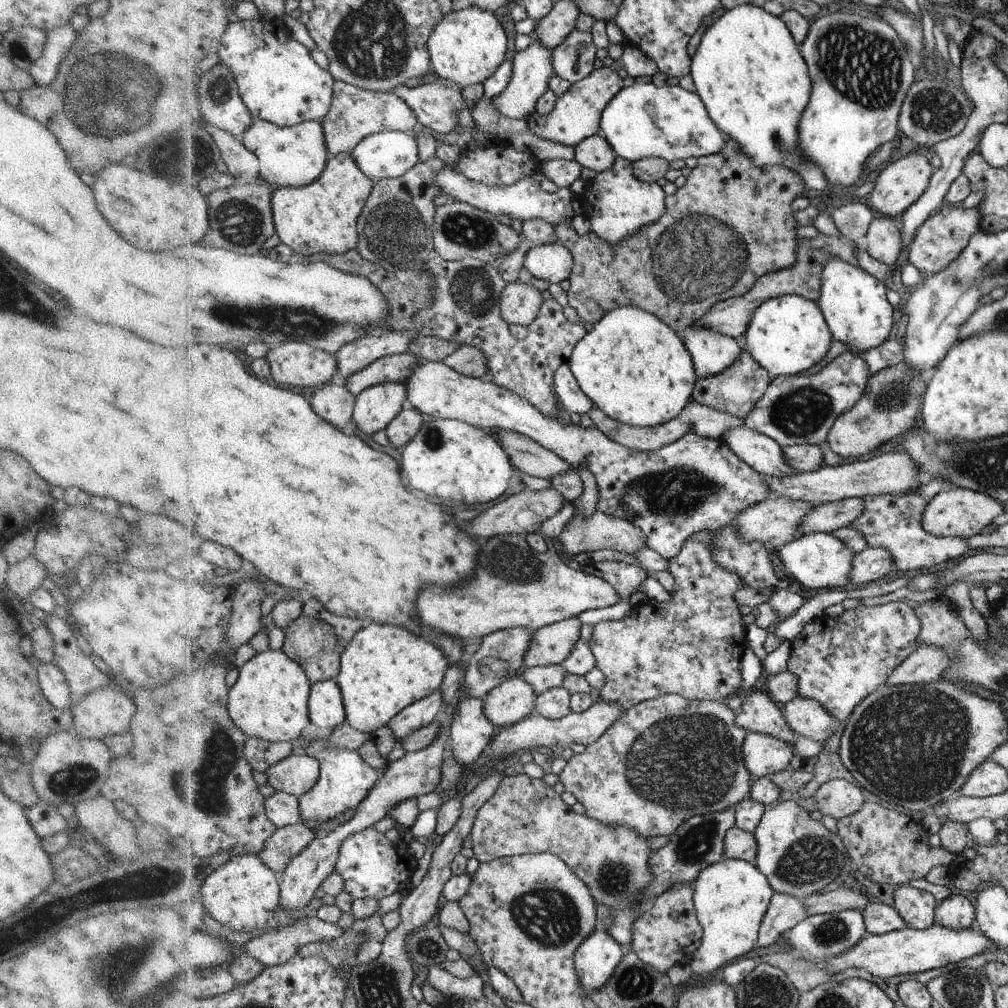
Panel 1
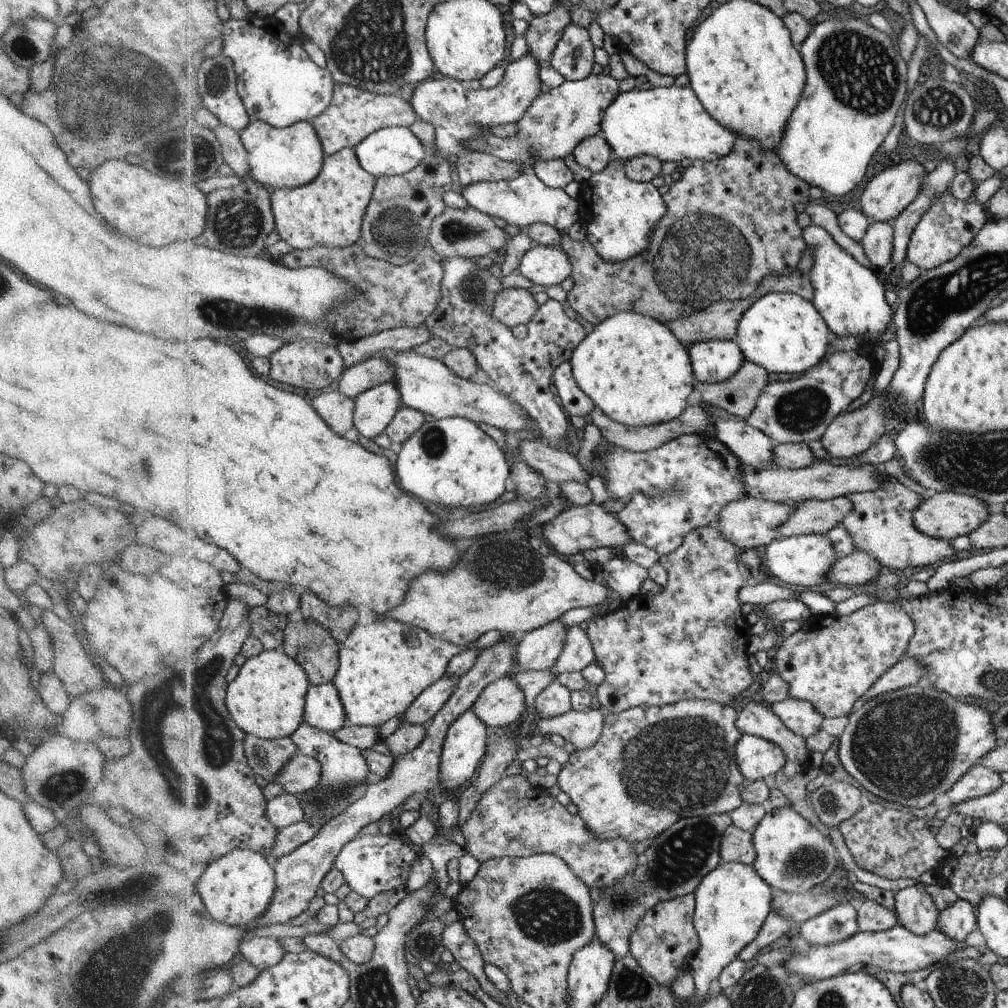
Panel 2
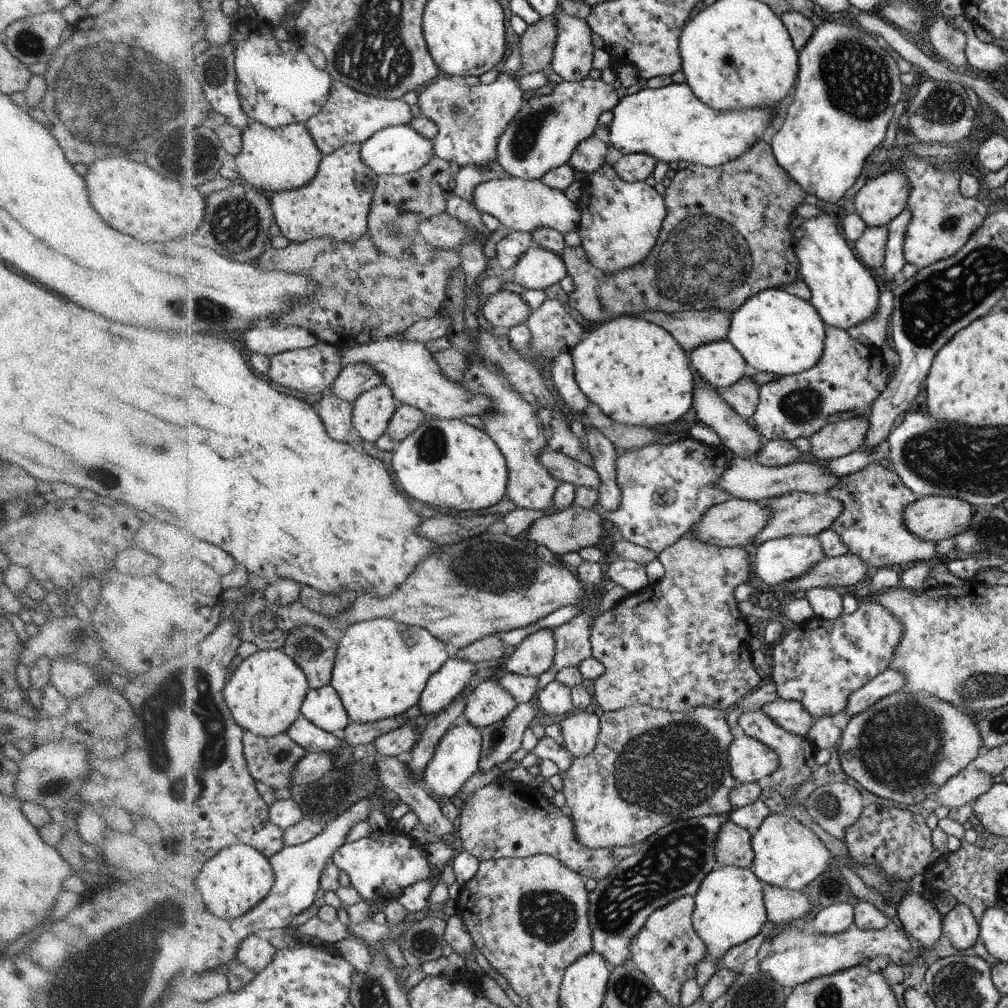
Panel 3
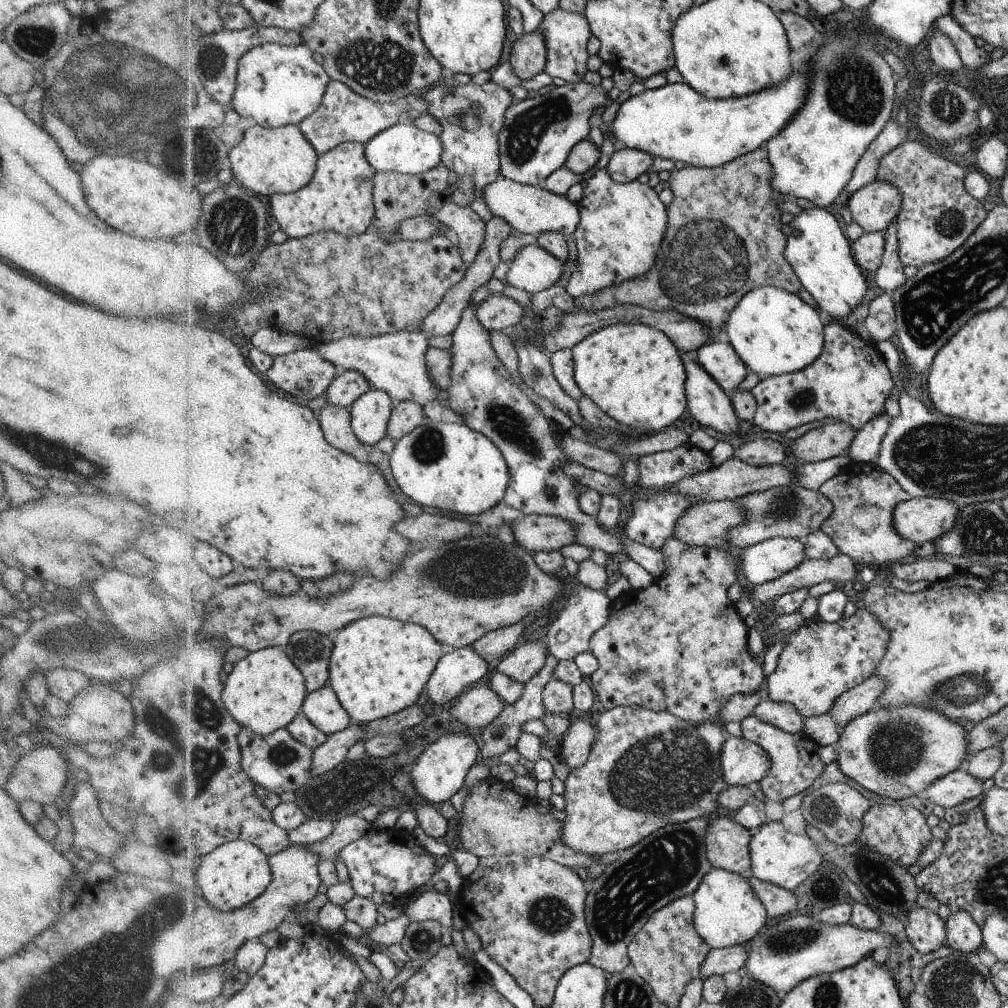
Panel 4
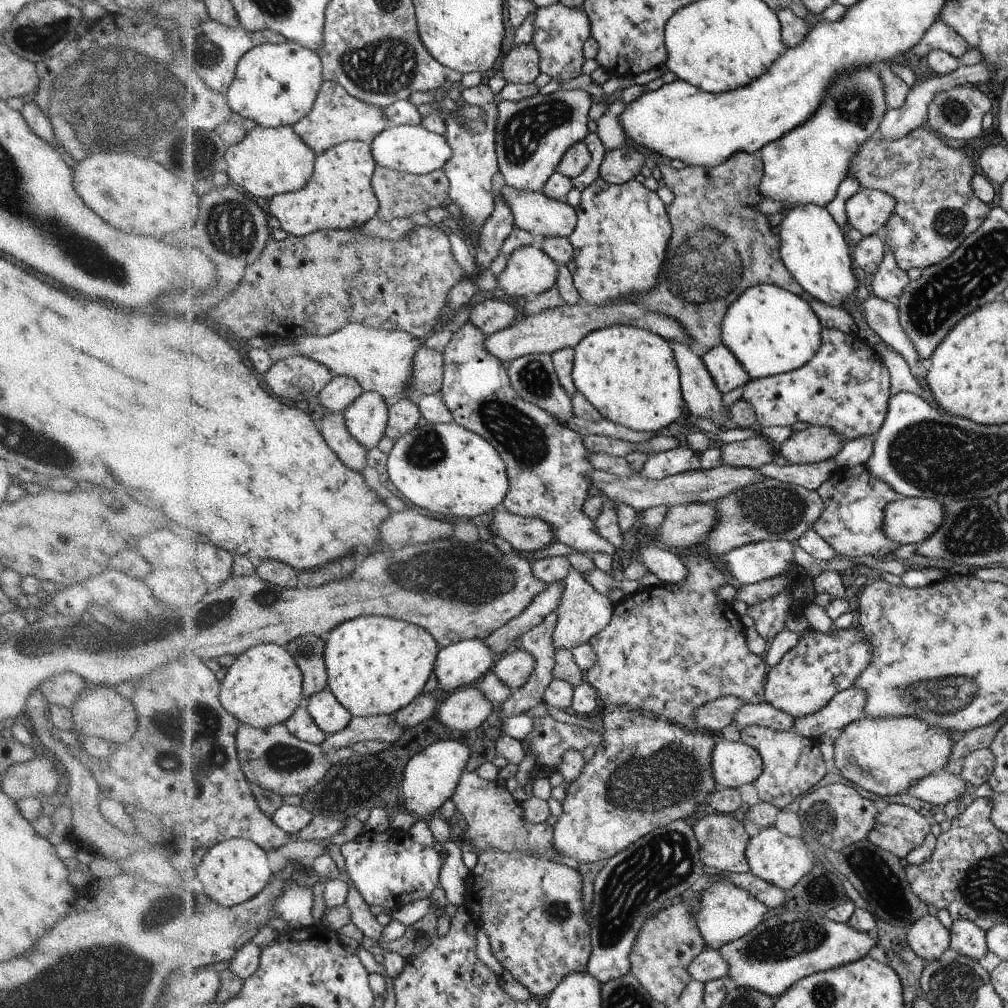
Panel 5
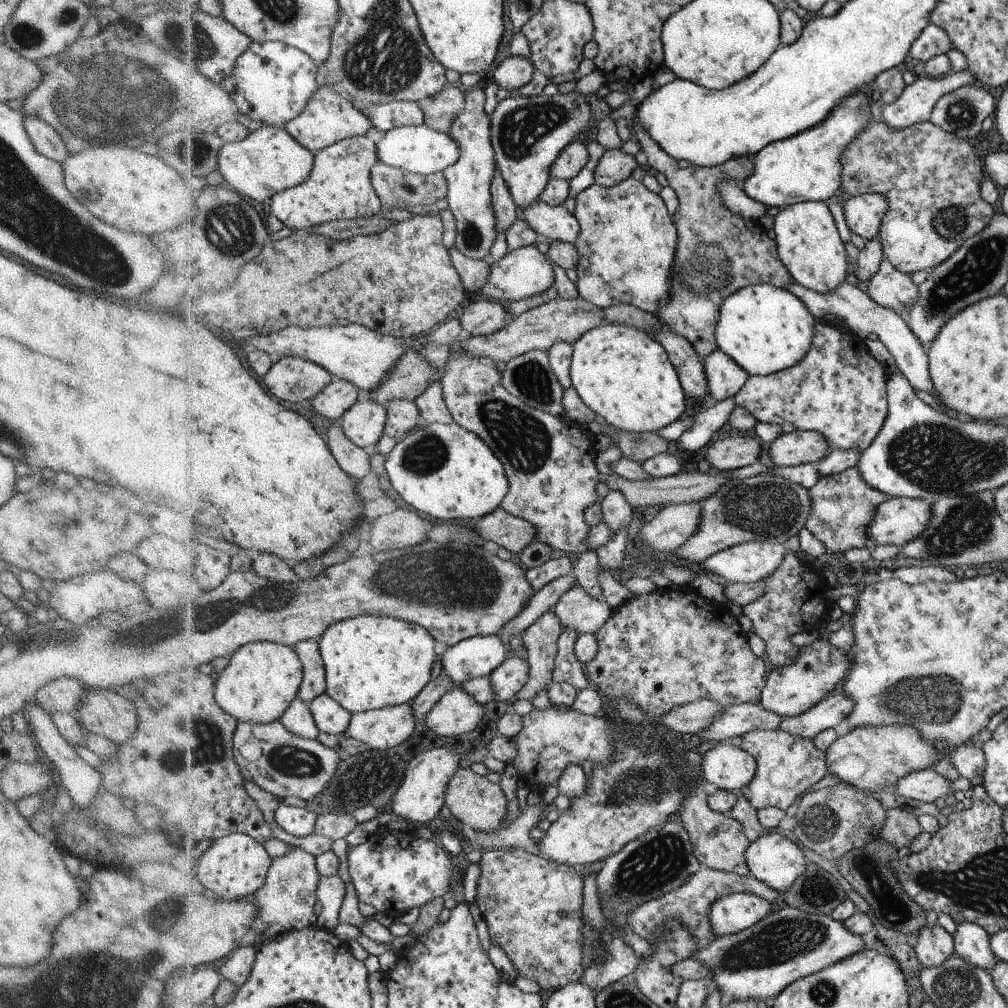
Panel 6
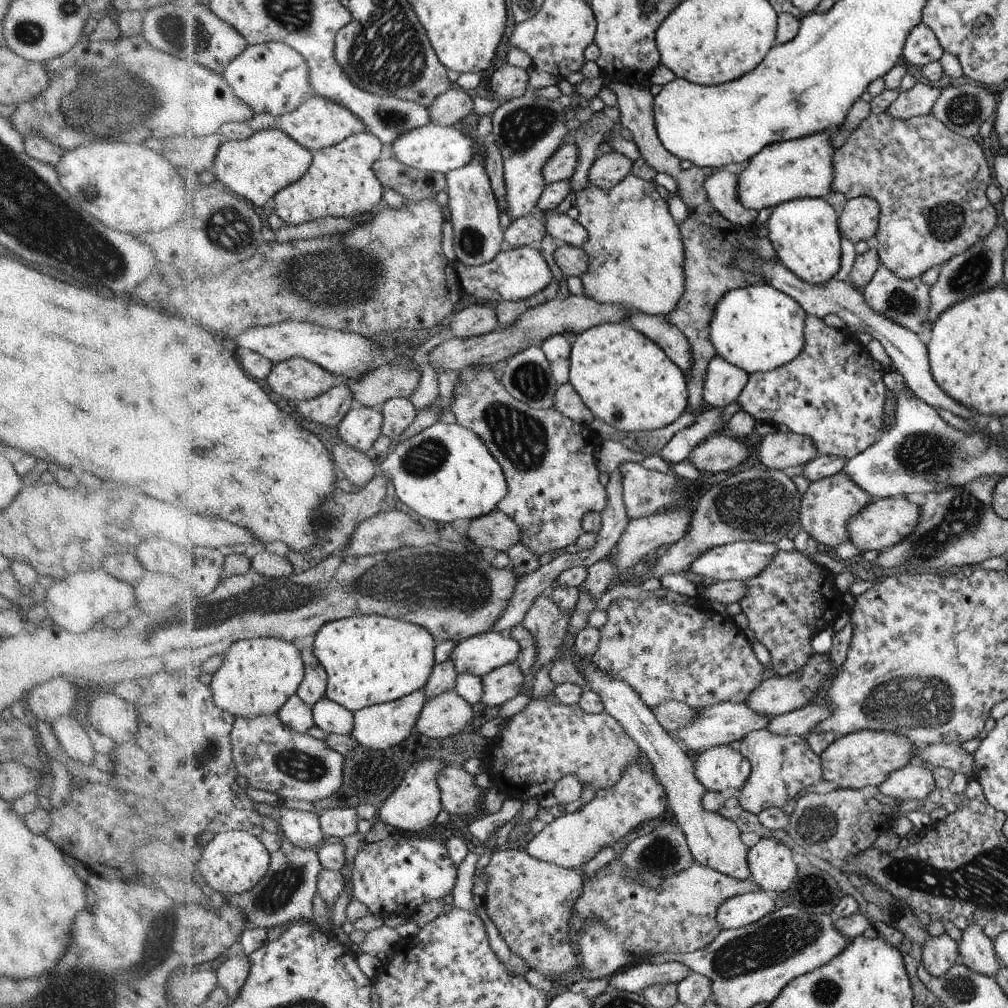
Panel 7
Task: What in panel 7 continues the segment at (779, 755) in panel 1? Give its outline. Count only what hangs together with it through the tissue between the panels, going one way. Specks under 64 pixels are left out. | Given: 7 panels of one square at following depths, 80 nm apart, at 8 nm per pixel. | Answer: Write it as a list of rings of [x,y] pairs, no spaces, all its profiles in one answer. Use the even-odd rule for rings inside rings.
[[[718,745],[700,753],[695,762],[695,775],[708,791],[728,790],[729,787],[742,790],[751,776],[751,761],[730,745]]]

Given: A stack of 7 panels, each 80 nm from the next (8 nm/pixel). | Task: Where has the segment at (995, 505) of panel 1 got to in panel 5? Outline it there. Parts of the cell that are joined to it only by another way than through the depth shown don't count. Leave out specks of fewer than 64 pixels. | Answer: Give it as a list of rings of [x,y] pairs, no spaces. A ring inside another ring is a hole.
[[[903,497],[886,508],[883,531],[899,545],[920,545],[943,526],[946,512],[939,500]]]

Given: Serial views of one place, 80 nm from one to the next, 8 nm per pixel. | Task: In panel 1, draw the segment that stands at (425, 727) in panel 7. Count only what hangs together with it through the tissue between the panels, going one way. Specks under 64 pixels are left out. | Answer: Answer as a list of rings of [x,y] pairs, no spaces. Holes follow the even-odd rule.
[[[516,676],[485,694],[482,700],[486,704],[488,720],[496,726],[511,727],[534,713],[538,694],[524,677]]]

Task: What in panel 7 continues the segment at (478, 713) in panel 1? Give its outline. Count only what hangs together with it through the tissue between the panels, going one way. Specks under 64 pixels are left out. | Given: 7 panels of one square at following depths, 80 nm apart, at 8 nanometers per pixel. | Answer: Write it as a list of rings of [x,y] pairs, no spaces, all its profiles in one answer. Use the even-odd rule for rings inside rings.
[[[426,757],[414,763],[408,771],[400,788],[378,809],[378,819],[409,833],[422,832],[426,826],[432,825],[436,816],[443,809],[442,790],[439,788],[439,774],[445,767],[441,759]]]

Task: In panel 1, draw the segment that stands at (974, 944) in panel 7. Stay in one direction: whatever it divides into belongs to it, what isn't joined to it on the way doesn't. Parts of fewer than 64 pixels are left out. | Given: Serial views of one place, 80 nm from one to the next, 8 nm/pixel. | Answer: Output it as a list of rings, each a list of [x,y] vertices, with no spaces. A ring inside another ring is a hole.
[[[955,891],[936,905],[936,925],[951,929],[969,929],[974,924],[974,906],[962,892]]]

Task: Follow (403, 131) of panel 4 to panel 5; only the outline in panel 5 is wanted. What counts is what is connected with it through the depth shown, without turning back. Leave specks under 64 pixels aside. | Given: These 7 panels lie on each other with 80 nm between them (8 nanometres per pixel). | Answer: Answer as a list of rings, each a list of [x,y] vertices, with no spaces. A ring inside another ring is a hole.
[[[424,125],[390,126],[372,143],[375,159],[380,166],[405,174],[427,176],[442,169],[452,152],[444,135],[428,130]]]

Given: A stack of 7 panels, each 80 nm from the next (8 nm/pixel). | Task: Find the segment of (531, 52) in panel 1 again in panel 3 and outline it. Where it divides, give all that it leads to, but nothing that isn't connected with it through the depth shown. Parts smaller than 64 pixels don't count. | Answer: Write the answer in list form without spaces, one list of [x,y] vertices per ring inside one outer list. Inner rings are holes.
[[[521,68],[514,74],[501,73],[492,84],[469,87],[462,80],[443,74],[420,90],[417,112],[430,117],[438,127],[434,154],[452,163],[455,169],[468,165],[481,167],[496,162],[499,139],[526,104],[518,83],[519,76],[524,75]]]

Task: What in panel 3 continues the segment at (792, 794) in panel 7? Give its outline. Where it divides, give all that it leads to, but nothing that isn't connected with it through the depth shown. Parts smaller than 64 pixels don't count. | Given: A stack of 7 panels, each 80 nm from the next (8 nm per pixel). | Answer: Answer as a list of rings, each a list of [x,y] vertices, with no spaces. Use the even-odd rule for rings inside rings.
[[[762,709],[744,711],[738,718],[738,724],[740,728],[744,730],[744,734],[763,741],[765,745],[768,745],[779,753],[780,764],[771,774],[772,782],[770,785],[780,794],[785,796],[792,792],[796,786],[800,788],[817,768],[814,762],[816,748],[815,745],[808,740],[808,737],[788,732],[787,729],[776,724],[776,721],[772,720],[772,717],[769,717]]]

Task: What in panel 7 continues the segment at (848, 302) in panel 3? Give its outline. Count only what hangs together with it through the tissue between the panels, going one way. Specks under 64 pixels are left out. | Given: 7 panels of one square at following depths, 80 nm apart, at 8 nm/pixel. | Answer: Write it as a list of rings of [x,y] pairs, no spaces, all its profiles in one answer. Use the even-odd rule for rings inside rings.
[[[822,197],[794,199],[773,208],[765,229],[782,264],[810,284],[828,284],[842,267],[842,234],[835,207]]]

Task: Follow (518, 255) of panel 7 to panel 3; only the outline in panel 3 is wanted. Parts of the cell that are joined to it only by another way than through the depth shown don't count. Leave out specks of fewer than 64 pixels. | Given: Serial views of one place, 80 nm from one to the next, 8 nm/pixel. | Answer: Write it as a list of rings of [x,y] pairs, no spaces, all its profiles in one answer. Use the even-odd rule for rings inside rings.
[[[530,247],[509,271],[510,280],[529,289],[546,290],[568,274],[562,258],[545,248]]]

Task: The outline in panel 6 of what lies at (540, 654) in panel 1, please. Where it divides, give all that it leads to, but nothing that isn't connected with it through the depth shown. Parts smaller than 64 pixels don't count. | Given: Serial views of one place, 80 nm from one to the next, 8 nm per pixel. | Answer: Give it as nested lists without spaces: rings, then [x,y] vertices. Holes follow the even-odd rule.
[[[514,655],[506,660],[489,675],[495,694],[495,700],[512,702],[515,694],[524,686],[529,677],[529,664],[526,659]]]

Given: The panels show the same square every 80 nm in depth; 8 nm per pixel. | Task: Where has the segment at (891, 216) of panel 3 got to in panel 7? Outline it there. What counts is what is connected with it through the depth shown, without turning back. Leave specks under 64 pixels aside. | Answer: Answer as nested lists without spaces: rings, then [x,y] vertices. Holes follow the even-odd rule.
[[[869,196],[852,197],[844,200],[839,218],[839,229],[854,244],[867,241],[879,230],[879,216],[882,214],[879,201]]]

